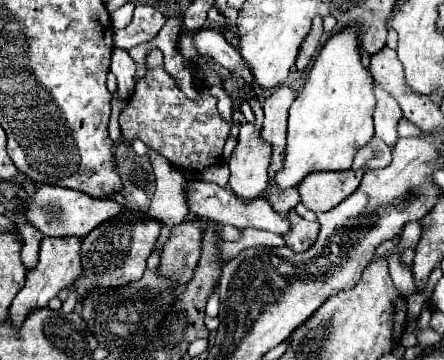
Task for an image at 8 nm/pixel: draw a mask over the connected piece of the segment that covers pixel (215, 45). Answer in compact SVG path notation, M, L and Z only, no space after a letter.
M199 29L197 33L193 33L193 45L199 51L199 55L213 57L219 65L223 65L225 69L235 69L247 83L251 83L247 67L243 65L243 61L239 57L239 51L235 47L231 47L219 31Z

